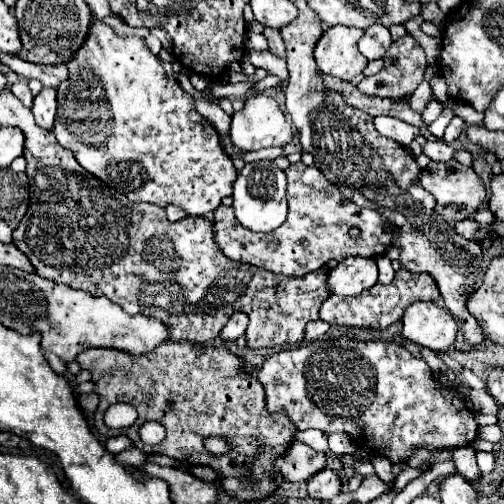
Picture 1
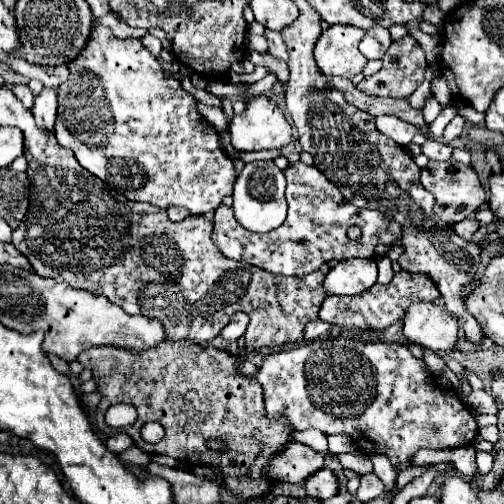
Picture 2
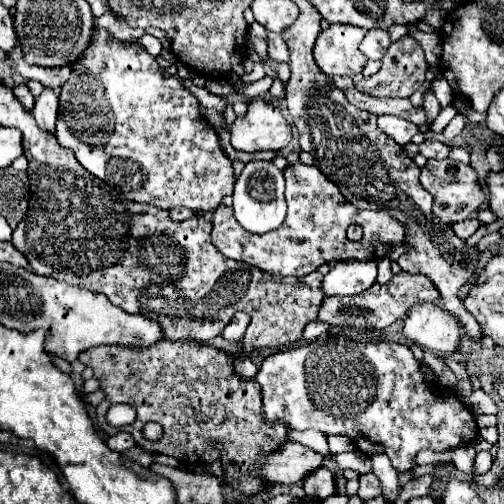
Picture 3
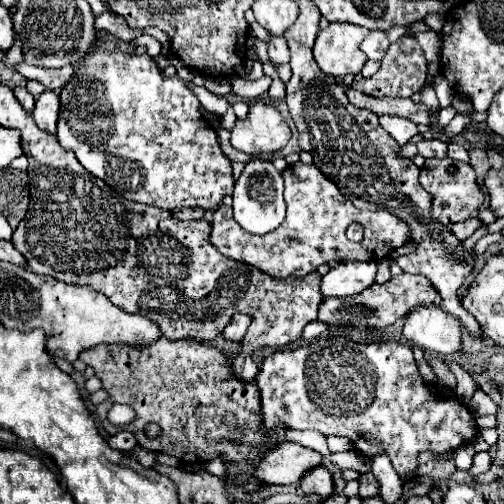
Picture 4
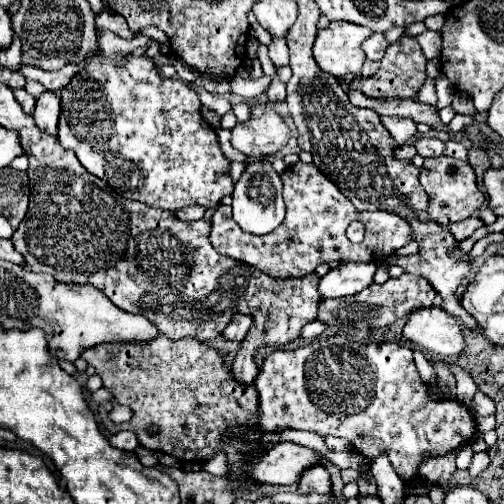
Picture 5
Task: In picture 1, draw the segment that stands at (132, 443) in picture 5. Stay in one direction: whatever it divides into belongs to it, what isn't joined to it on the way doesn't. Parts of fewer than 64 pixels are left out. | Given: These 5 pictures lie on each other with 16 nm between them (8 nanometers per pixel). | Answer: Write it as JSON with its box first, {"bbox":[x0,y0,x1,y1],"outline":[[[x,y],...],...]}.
{"bbox":[106,434,132,454],"outline":[[[122,434],[106,440],[106,450],[112,452],[112,454],[120,454],[122,450],[126,450],[126,448],[130,448],[130,446],[132,446],[132,440],[128,440],[128,438],[122,436]]]}

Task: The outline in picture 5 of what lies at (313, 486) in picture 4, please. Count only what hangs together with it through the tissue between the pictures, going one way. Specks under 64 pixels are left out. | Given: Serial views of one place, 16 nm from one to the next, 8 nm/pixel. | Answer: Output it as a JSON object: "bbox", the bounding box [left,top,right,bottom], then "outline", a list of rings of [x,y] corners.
{"bbox":[298,464,330,494],"outline":[[[316,464],[316,468],[308,468],[308,472],[304,472],[304,476],[300,476],[298,488],[304,494],[310,494],[310,492],[328,494],[330,492],[330,476],[328,476],[326,468],[320,464]]]}

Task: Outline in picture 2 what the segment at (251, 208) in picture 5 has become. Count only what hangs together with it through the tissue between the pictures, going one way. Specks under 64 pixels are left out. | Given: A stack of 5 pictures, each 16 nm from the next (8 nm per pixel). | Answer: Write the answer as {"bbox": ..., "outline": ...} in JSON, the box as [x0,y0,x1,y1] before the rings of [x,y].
{"bbox":[234,162,286,234],"outline":[[[250,162],[244,166],[234,184],[234,216],[250,232],[264,234],[278,228],[286,218],[286,198],[284,198],[286,180],[282,170],[274,162]]]}

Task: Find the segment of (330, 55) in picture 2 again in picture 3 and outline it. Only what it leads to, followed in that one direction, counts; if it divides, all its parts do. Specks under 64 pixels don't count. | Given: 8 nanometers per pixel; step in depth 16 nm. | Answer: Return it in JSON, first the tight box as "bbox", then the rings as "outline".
{"bbox":[314,24,368,76],"outline":[[[330,24],[330,28],[322,30],[314,46],[314,58],[320,70],[328,76],[360,74],[368,58],[360,52],[358,44],[366,34],[368,30],[352,24]]]}

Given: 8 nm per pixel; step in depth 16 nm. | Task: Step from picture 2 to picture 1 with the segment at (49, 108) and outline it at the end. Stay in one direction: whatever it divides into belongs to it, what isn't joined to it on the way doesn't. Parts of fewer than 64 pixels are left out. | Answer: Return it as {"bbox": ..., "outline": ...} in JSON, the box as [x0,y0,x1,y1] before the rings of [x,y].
{"bbox":[32,88,56,130],"outline":[[[42,88],[42,92],[34,98],[32,114],[36,118],[36,124],[40,128],[52,130],[54,128],[54,118],[56,118],[56,90],[54,88]]]}

